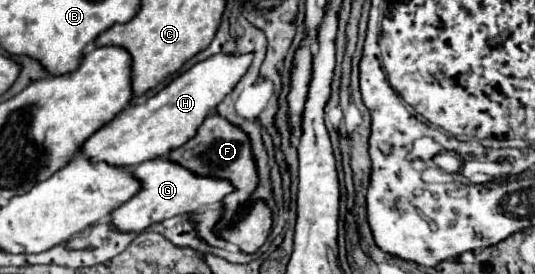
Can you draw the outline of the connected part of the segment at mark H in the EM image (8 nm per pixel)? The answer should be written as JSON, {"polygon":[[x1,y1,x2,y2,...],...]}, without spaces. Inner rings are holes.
{"polygon":[[215,54,195,64,191,70,167,84,161,92,151,96,145,104,125,106,125,110,121,110,121,114,117,114,109,126,103,126,97,130,97,134,85,140,81,152,89,158,89,162,105,162,117,168,133,168,141,162,147,162,149,158,161,158,169,154,169,150,175,150,193,138,201,122,215,112,215,108,247,72,251,58,251,54]]}

